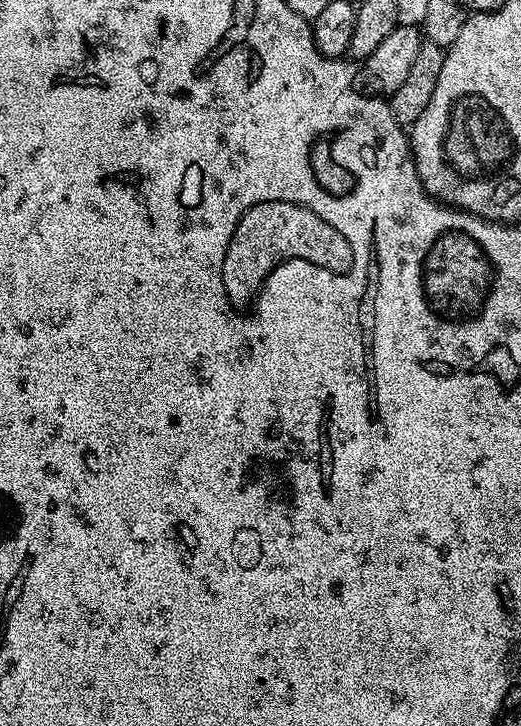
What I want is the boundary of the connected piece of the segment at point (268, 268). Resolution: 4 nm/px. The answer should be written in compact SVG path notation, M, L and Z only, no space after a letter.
M292 202L256 203L243 212L223 256L223 290L233 307L240 308L255 299L269 273L284 261L310 262L334 273L348 272L353 250L334 226L308 207Z

